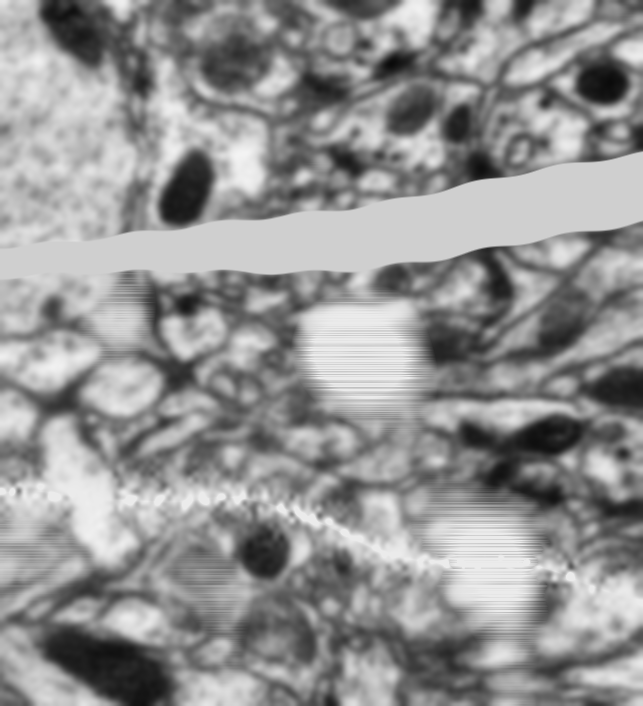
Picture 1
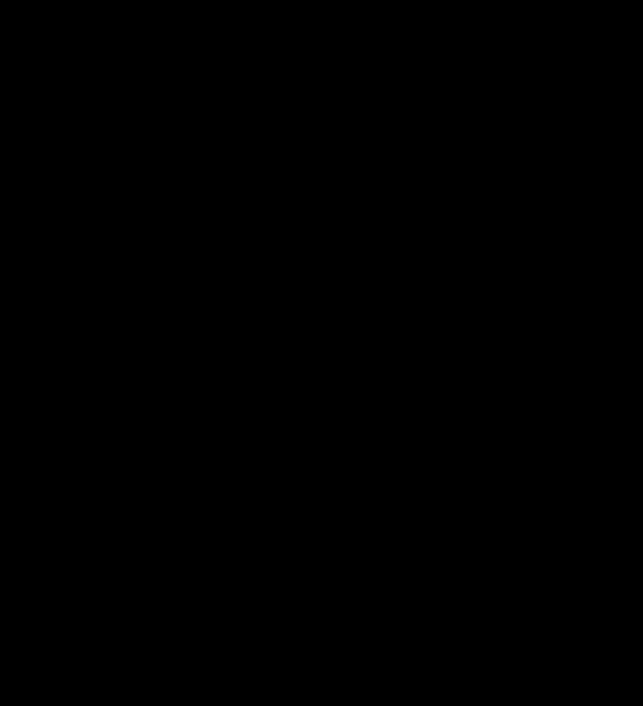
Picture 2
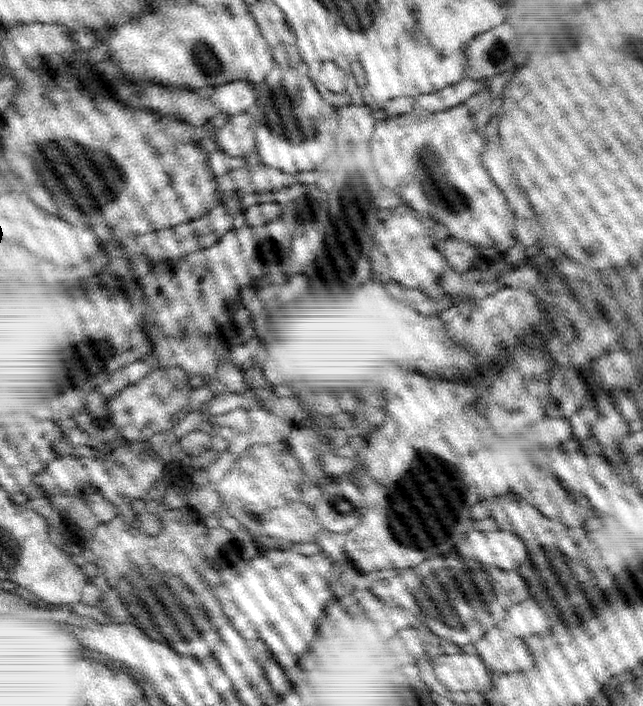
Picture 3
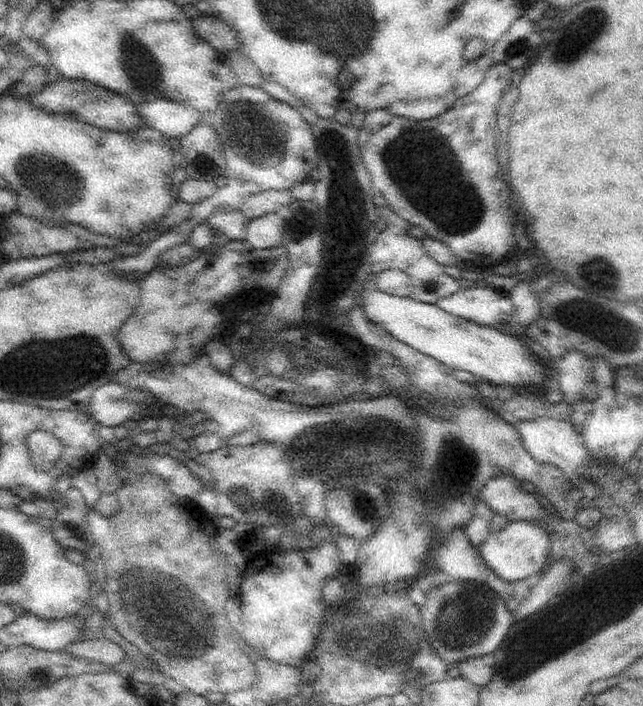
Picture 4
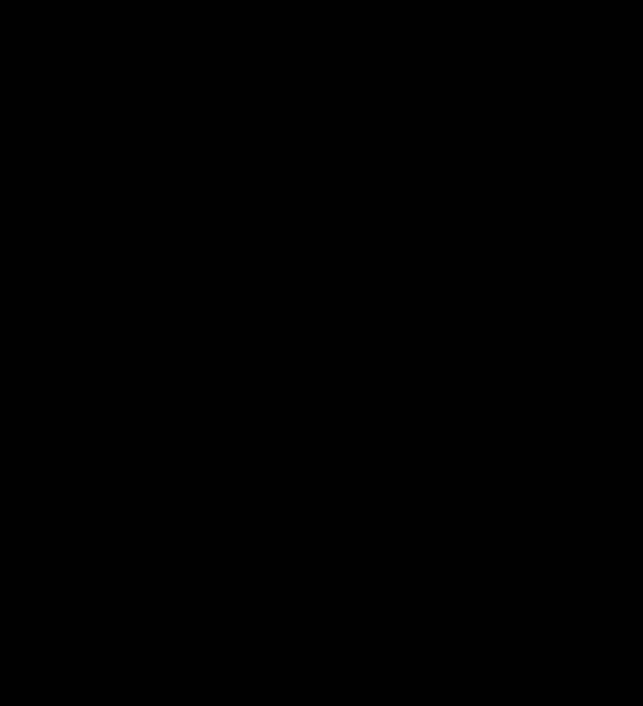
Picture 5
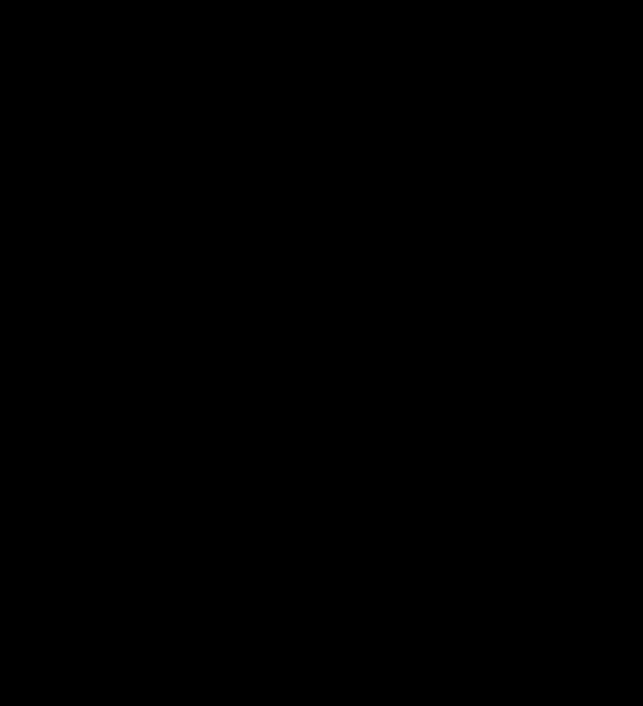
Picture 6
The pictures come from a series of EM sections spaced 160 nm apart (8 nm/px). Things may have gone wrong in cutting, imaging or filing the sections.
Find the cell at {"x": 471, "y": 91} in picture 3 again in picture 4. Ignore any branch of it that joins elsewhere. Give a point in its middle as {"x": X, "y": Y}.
{"x": 423, "y": 110}

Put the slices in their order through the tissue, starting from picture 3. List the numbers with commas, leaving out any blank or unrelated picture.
3, 4, 1

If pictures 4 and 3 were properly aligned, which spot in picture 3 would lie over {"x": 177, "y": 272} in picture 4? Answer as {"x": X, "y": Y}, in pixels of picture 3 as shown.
{"x": 182, "y": 257}

